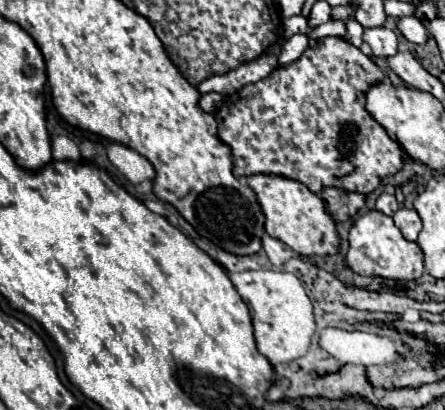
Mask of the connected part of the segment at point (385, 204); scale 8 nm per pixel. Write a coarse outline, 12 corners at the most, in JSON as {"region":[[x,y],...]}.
{"region":[[380,194],[376,210],[394,216],[398,202],[392,194]]}

